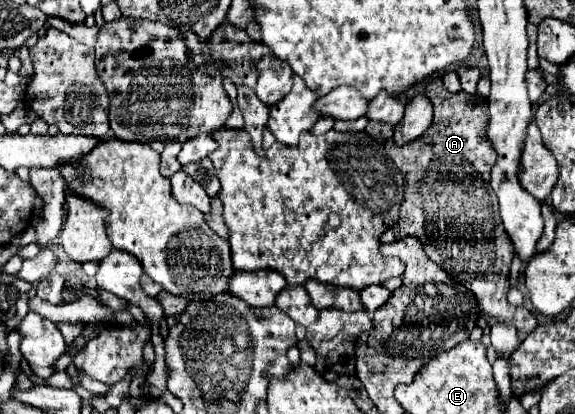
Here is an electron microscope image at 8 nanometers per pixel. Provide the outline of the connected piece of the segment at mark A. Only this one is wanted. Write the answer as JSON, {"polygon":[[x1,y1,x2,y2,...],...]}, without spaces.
{"polygon":[[439,78,431,80,425,88,427,98,433,104,433,124,413,140,411,144,397,146,393,140,385,142,385,150,389,158,397,164,405,178,405,202,401,206,401,218,395,224,395,228,389,228,381,240,383,242,395,242,405,236,419,238,421,244,425,246,427,256,437,262,455,282,461,282,467,290,471,290,481,306,481,316,493,318,493,324,513,324,519,330,521,340,529,336,529,332,537,326,537,318,531,314,531,324,527,320,527,314,523,318,523,312,519,308,511,306,507,302,507,292,509,292,509,268,511,268,511,258,515,254,513,244,509,236,505,236,505,228,501,228,501,218,497,212,497,198,495,192,489,186,489,172,493,166,493,148,489,140,485,140,485,124,487,124,487,106,475,102,473,98,465,92,449,94]]}

